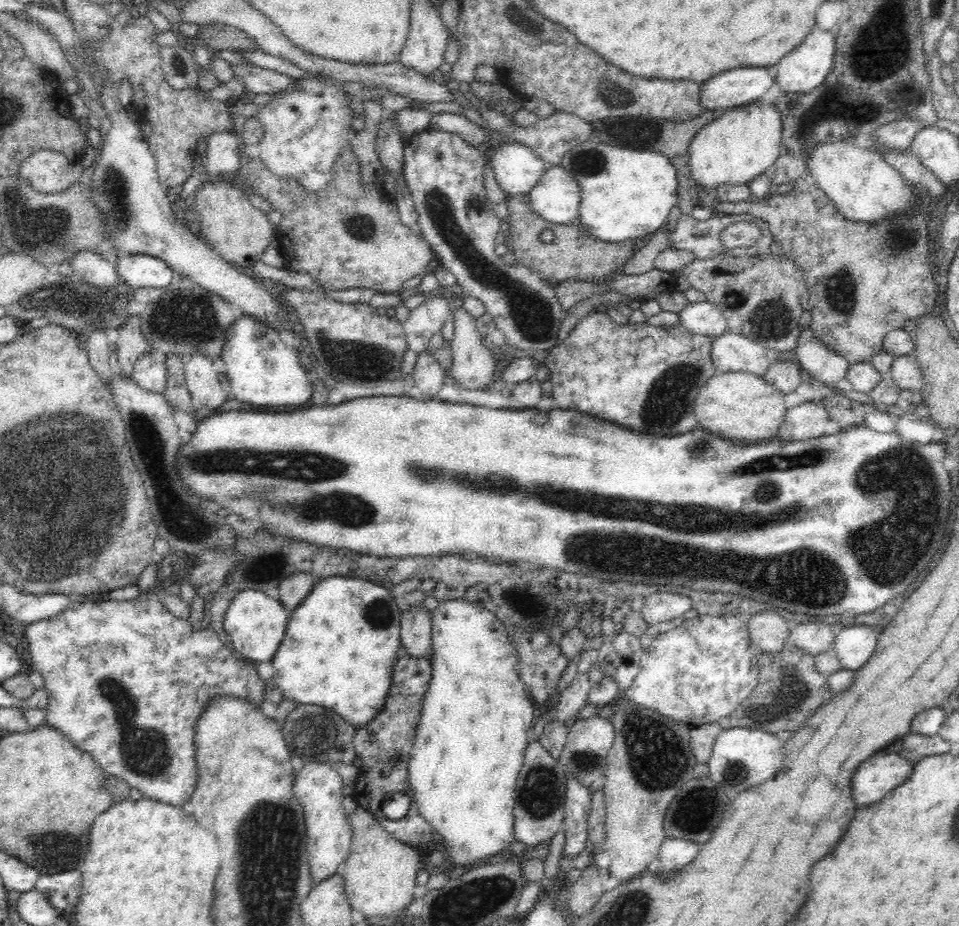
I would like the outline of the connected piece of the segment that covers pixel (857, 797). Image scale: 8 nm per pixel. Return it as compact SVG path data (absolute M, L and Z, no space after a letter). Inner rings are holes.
M875 753L858 766L852 776L852 800L857 808L882 800L888 792L902 785L913 770L913 762L898 754Z

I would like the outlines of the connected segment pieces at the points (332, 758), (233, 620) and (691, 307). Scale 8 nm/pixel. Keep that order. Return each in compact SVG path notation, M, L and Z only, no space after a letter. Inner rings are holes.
M318 704L298 705L283 722L281 733L290 748L296 748L298 757L305 763L316 761L337 766L352 765L357 755L354 751L353 738L356 727L336 714L334 710L318 706Z
M242 590L238 592L230 606L224 612L222 627L230 637L230 646L240 658L251 662L266 662L280 646L280 640L286 630L288 615L284 613L284 606L275 597L269 597L262 591Z
M707 301L689 303L677 315L679 324L691 334L716 338L729 330L723 312Z

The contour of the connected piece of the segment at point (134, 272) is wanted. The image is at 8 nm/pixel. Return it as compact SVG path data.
M124 254L115 264L121 283L135 290L169 288L175 280L175 273L162 260L147 254Z

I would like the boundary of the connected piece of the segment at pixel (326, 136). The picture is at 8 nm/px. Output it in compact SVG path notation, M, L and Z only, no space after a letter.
M314 76L294 79L294 86L290 90L282 90L276 94L270 94L270 102L262 104L262 107L254 114L254 119L264 127L264 136L258 138L258 142L252 148L253 156L262 161L262 165L270 170L276 177L290 177L298 185L302 185L308 193L317 193L324 190L327 184L335 177L335 165L340 151L349 148L355 129L352 126L354 110L350 107L351 98L344 88L344 82L326 76Z

